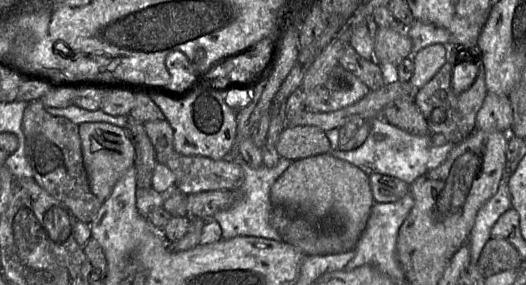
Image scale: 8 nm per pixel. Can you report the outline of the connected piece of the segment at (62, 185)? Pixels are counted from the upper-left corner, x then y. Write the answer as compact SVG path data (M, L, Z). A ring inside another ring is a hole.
M41 100L27 104L22 120L25 153L34 180L54 198L64 203L79 221L89 224L97 216L103 201L91 192L78 126L65 117L50 115Z

